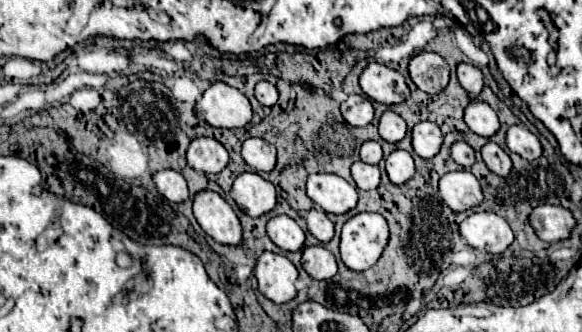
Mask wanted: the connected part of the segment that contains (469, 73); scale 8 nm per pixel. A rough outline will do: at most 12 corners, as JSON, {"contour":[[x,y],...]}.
{"contour":[[457,65],[457,79],[469,93],[479,95],[485,75],[477,67]]}

